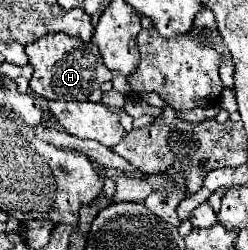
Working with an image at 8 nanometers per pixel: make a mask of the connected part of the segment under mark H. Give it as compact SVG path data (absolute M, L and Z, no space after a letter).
M62 31L44 35L36 43L26 45L26 53L34 69L30 89L48 101L82 101L90 97L94 89L100 89L104 81L112 79L112 73L102 63L100 51L94 43L82 43L82 39L74 39Z

